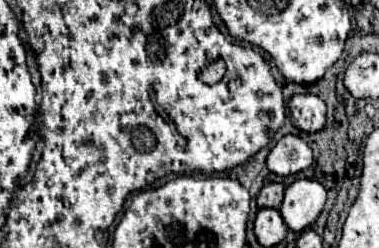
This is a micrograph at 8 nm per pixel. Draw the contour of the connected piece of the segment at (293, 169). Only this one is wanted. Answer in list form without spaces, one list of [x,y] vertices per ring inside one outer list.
[[[297,134],[283,136],[267,156],[267,168],[277,176],[297,174],[309,168],[311,164],[313,164],[313,152],[309,144]]]

